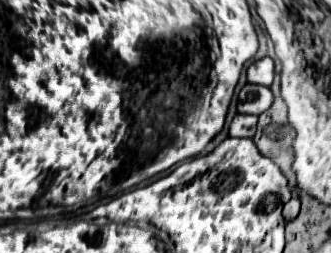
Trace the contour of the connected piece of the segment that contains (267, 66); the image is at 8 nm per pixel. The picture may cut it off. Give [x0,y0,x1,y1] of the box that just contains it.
[247,57,275,85]

